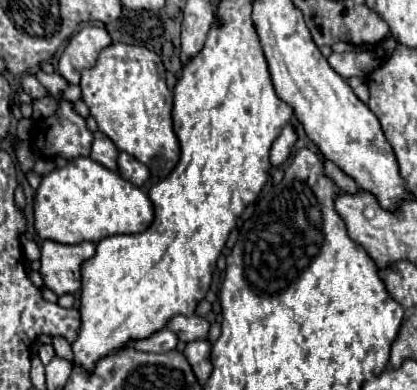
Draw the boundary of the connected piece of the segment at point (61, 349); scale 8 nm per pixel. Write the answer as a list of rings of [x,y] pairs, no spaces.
[[[53,336],[53,348],[55,348],[55,354],[59,358],[65,358],[65,360],[73,360],[73,354],[71,354],[71,348],[69,348],[69,342],[63,338],[63,336]]]

